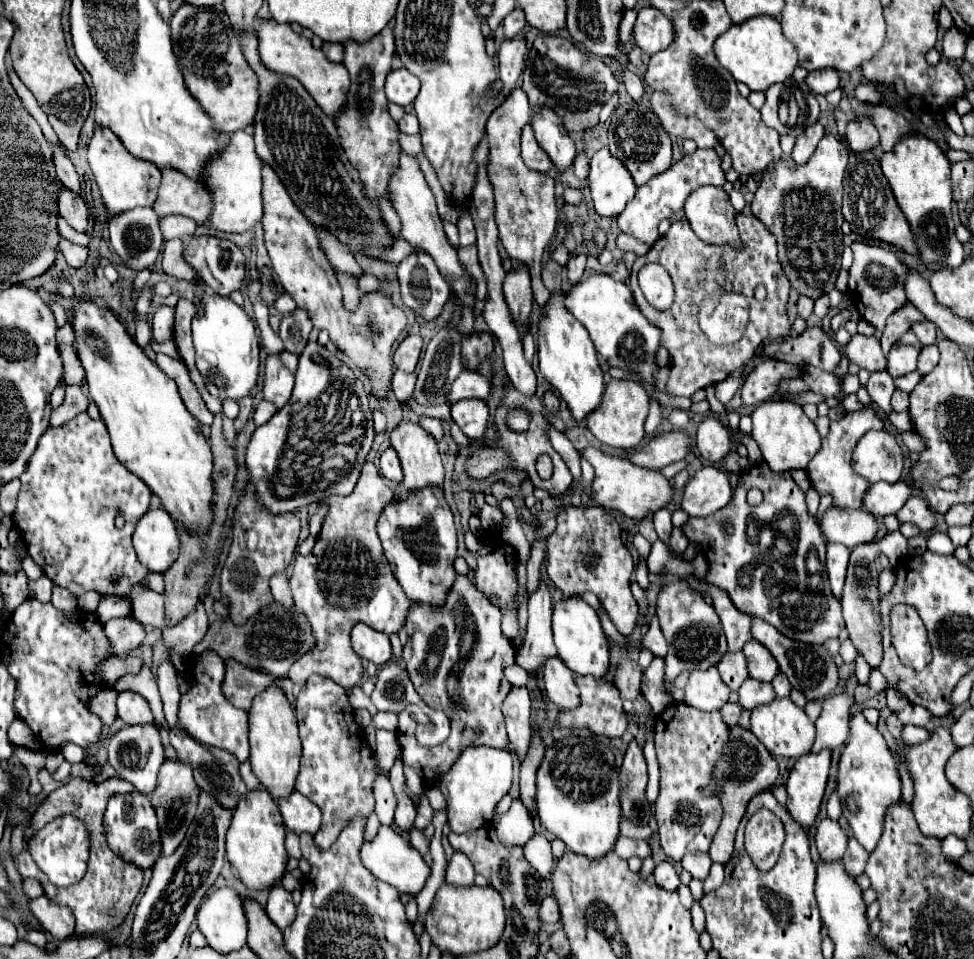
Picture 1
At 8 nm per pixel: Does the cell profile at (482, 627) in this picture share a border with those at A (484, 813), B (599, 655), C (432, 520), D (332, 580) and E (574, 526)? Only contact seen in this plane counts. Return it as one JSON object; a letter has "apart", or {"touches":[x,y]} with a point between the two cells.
{"A":{"touches":[473,745]},"B":"apart","C":{"touches":[444,596]},"D":{"touches":[407,613]},"E":"apart"}

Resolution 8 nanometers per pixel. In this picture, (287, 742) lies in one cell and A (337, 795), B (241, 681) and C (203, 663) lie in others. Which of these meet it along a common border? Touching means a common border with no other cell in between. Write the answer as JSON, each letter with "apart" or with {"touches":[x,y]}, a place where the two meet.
{"A":{"touches":[301,745]},"B":{"touches":[260,692]},"C":{"touches":[248,735]}}

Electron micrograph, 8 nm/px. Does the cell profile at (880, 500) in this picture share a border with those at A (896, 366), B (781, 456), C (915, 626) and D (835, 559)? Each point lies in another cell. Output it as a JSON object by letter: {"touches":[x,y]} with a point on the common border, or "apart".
{"A":"apart","B":"apart","C":"apart","D":"apart"}

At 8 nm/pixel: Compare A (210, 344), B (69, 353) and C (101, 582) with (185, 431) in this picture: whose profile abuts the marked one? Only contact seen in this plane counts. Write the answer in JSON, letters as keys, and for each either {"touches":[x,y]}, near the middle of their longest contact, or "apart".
{"A":"apart","B":{"touches":[79,362]},"C":{"touches":[119,460]}}

